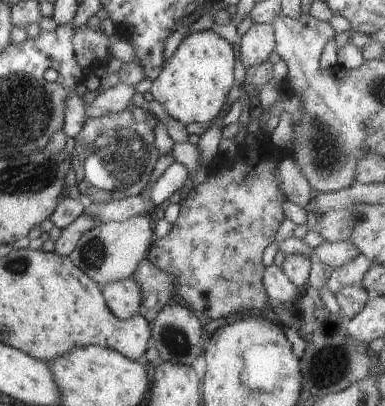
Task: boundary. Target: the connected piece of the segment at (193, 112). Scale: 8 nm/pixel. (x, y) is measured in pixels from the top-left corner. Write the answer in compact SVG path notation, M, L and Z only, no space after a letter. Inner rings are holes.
M206 30L190 34L162 66L160 75L152 81L150 91L168 114L184 125L206 124L221 112L234 86L234 48L216 32Z

